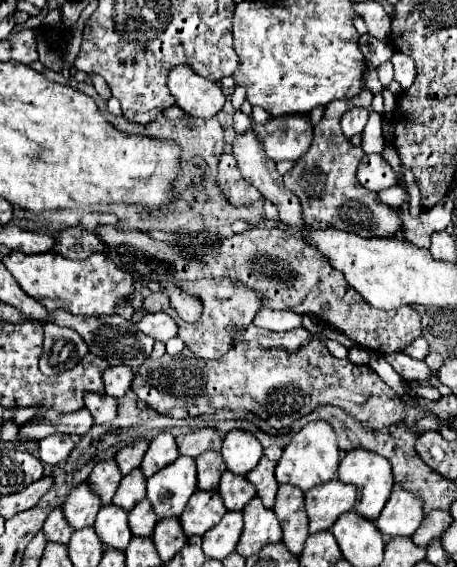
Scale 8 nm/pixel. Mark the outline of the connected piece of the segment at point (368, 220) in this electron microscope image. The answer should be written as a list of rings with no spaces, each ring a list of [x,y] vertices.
[[[329,103],[323,119],[315,125],[311,149],[295,161],[295,167],[283,177],[283,183],[293,191],[303,207],[303,219],[309,227],[337,227],[353,231],[361,237],[395,237],[401,231],[401,213],[379,201],[377,195],[361,187],[357,181],[357,165],[363,159],[363,149],[355,147],[341,131],[341,115],[345,103]]]

